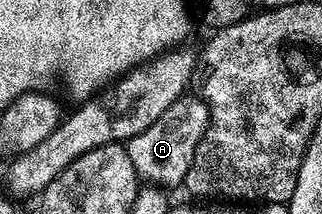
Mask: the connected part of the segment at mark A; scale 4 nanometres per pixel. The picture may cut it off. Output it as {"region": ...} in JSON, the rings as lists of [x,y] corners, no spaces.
{"region":[[[189,97],[177,99],[149,128],[125,142],[129,160],[133,160],[133,168],[139,173],[140,179],[164,188],[182,187],[189,164],[193,164],[193,156],[205,136],[207,125],[211,123],[211,109],[202,97]]]}

